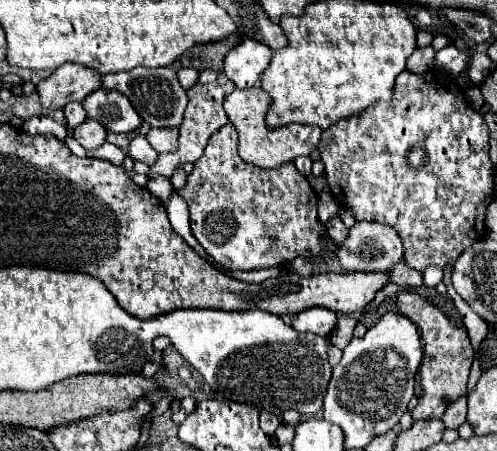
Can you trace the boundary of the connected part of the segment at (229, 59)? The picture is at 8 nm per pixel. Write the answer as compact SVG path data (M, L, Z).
M243 37L241 43L225 55L223 73L239 89L249 89L259 81L261 73L267 69L271 53L273 51L269 47L265 47L263 43L257 43L255 39L249 39L249 37Z

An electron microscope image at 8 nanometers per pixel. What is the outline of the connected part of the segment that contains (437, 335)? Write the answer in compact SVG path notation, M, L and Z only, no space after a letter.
M403 291L397 297L397 309L401 315L409 317L421 333L423 341L423 361L419 367L421 375L421 397L417 407L411 411L413 419L439 419L449 403L461 399L467 393L467 377L473 361L473 349L465 327L455 325L447 315L443 315L435 305L425 301L413 291Z

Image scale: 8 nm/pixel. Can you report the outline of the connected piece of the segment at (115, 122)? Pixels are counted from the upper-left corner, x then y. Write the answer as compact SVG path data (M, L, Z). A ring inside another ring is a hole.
M97 89L83 101L83 105L87 115L97 119L107 131L133 133L143 123L129 99L119 91Z

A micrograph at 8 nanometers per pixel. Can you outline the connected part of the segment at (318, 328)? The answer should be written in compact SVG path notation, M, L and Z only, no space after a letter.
M311 307L295 315L291 327L301 333L315 333L329 337L337 325L337 313L325 307Z

